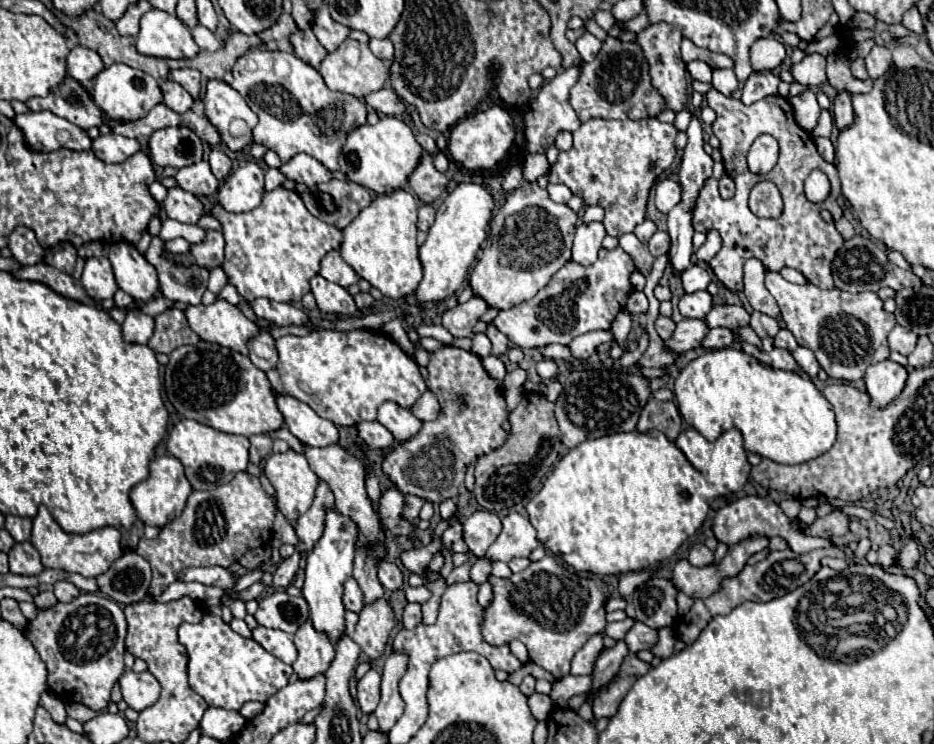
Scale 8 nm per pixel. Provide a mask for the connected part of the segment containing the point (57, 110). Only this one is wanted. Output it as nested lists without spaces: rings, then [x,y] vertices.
[[[67,76],[59,86],[51,88],[45,98],[29,98],[25,104],[31,110],[51,110],[53,114],[67,118],[83,130],[89,130],[91,126],[101,126],[105,122],[99,106],[71,76]]]

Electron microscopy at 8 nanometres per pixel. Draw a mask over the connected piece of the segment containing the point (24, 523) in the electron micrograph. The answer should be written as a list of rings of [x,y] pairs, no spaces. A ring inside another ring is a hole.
[[[5,516],[5,530],[17,540],[17,542],[27,542],[31,536],[31,518],[21,518],[21,516]]]

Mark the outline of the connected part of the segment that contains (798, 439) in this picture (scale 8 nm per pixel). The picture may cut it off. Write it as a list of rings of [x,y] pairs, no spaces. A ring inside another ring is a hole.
[[[733,346],[711,350],[691,360],[675,380],[675,400],[683,420],[695,430],[699,430],[707,440],[717,440],[723,432],[737,428],[743,434],[745,450],[755,452],[779,464],[809,462],[821,456],[823,452],[827,452],[835,444],[835,436],[837,436],[833,406],[809,378],[797,372],[771,368],[755,360],[753,356],[745,354],[741,348],[733,348]]]

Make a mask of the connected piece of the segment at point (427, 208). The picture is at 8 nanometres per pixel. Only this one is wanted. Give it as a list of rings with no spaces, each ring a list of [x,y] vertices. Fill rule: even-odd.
[[[423,204],[419,208],[419,222],[417,222],[417,228],[419,230],[427,230],[431,224],[433,224],[433,218],[435,218],[435,208],[431,204]]]

